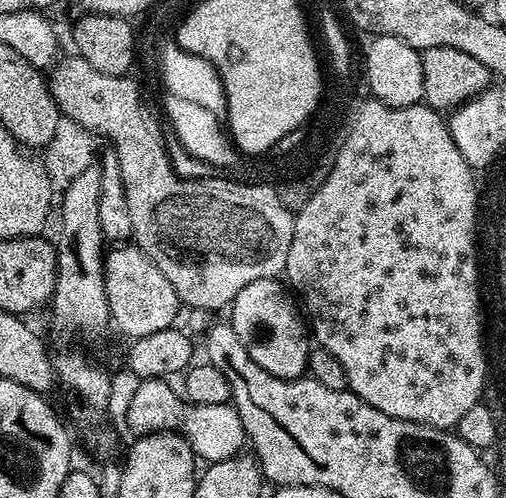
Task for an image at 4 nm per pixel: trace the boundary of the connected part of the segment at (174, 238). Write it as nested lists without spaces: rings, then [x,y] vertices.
[[[76,53],[73,59],[64,59],[59,63],[60,60],[50,71],[50,86],[52,88],[52,96],[56,99],[56,104],[60,106],[61,112],[67,118],[73,119],[77,123],[78,127],[84,127],[89,133],[101,131],[102,134],[108,135],[113,149],[116,150],[113,151],[114,158],[116,158],[120,166],[120,176],[122,177],[126,203],[129,205],[130,220],[133,222],[132,234],[134,236],[135,246],[156,264],[156,268],[166,277],[166,281],[170,281],[170,285],[174,285],[176,295],[179,296],[181,304],[188,306],[189,303],[192,307],[205,307],[208,311],[214,307],[227,308],[235,296],[252,281],[271,279],[279,276],[283,272],[284,266],[286,265],[286,257],[290,253],[290,241],[294,233],[294,215],[280,201],[275,190],[269,189],[264,185],[251,187],[248,183],[235,183],[232,179],[218,179],[219,177],[184,179],[172,168],[171,157],[168,155],[167,145],[164,143],[164,131],[162,127],[156,124],[155,117],[148,112],[148,107],[144,104],[143,97],[140,96],[140,87],[132,80],[132,77],[98,73],[98,69],[94,69],[94,65],[90,65],[90,61],[85,59],[83,54],[80,53]]]

